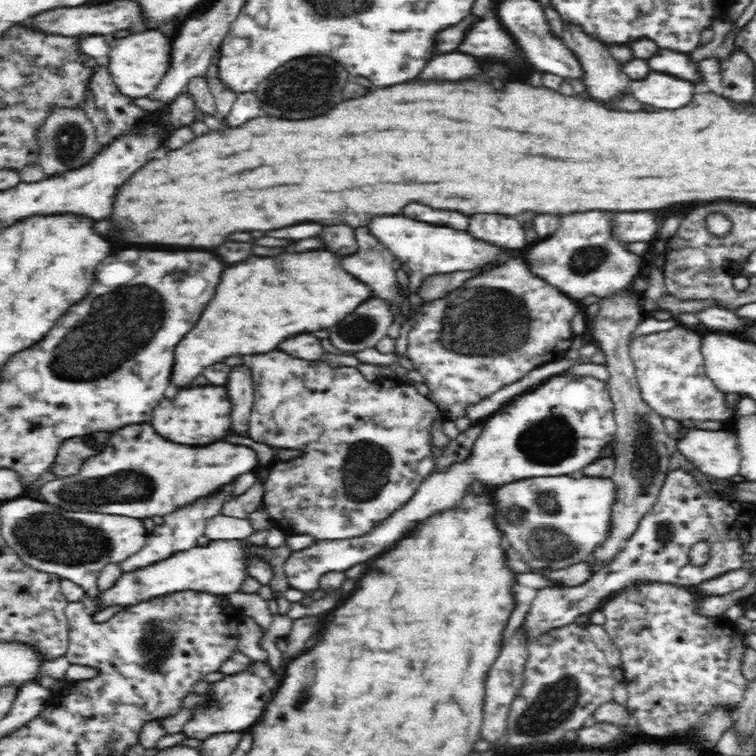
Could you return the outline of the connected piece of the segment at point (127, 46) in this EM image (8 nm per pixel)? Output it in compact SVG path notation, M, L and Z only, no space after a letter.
M160 32L133 33L126 38L109 40L109 71L124 95L132 99L147 98L156 89L171 68L172 38Z

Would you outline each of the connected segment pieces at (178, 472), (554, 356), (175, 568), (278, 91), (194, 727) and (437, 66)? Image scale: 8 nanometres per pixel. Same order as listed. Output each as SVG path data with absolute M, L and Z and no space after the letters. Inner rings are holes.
M148 422L119 428L118 437L108 450L84 466L78 482L54 480L39 489L42 501L64 510L112 514L141 521L154 516L166 517L180 506L214 494L218 486L253 472L260 466L256 449L230 442L202 447L176 446L154 434Z
M512 260L512 262L508 262L508 264L500 266L500 268L488 270L482 276L467 280L458 290L451 291L444 298L434 299L427 306L426 313L423 314L423 317L420 317L419 321L415 324L415 328L409 331L406 356L410 358L415 368L427 379L426 384L431 389L429 396L435 399L443 407L443 410L447 410L447 414L450 414L451 420L465 416L464 404L476 402L476 400L480 400L480 398L496 392L498 388L520 380L524 374L528 374L530 370L534 370L536 367L560 360L562 354L572 344L572 339L575 337L574 331L572 330L572 321L580 307L580 303L564 294L563 291L550 286L546 281L530 275L524 268L524 262Z
M246 539L210 540L207 545L196 544L186 550L174 551L168 558L156 560L144 568L123 572L112 588L108 588L96 596L94 612L98 614L106 608L116 608L116 606L134 607L139 602L146 602L148 599L180 590L189 590L189 588L218 594L240 592L246 578L250 577L249 564L252 561L266 562L263 559L266 558L266 554L268 560L271 551L267 547L252 544Z
M330 54L306 55L298 57L298 60L290 60L279 66L268 78L259 84L260 90L256 90L256 96L262 104L262 110L268 116L284 118L284 120L304 120L322 116L340 102L344 102L344 88L348 84L348 70L340 62L336 62ZM306 56L310 62L302 62Z
M252 662L247 671L228 675L221 681L211 684L208 693L219 700L219 705L198 711L194 718L185 724L183 733L189 738L205 741L212 735L224 732L249 731L263 717L279 685L280 681L276 679L267 663Z
M450 52L442 56L434 56L422 72L416 76L420 82L456 82L460 78L466 78L470 74L478 72L478 62L472 56L460 54L460 52Z

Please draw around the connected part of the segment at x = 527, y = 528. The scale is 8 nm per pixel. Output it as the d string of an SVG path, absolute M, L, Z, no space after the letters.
M528 478L492 492L492 522L533 568L566 568L584 561L608 530L613 504L613 483L609 479Z

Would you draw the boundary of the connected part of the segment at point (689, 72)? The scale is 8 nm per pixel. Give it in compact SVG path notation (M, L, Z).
M660 49L656 58L650 58L648 62L656 72L672 74L672 76L682 78L694 86L704 84L705 78L703 74L700 74L699 62L696 62L688 52Z

